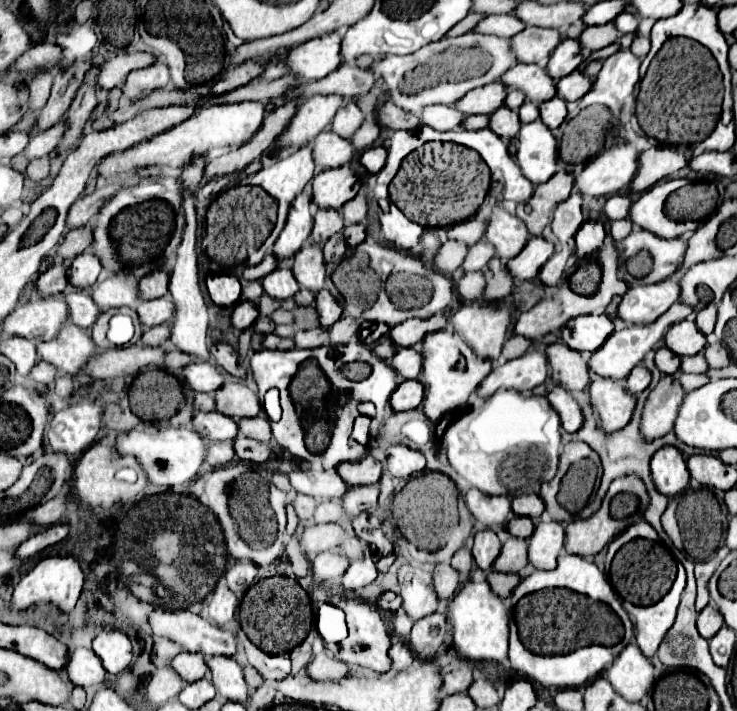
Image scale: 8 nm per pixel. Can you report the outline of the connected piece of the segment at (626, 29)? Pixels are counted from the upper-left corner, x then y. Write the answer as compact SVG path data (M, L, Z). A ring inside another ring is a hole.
M624 11L624 13L620 13L620 15L614 19L614 23L616 23L616 27L618 27L618 35L622 37L622 35L626 35L626 33L636 33L640 21L638 21L638 17L636 17L634 13Z

